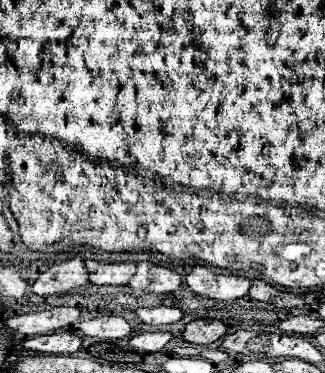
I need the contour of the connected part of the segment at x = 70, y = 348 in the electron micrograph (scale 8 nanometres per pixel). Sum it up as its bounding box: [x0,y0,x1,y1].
[25,331,81,355]

